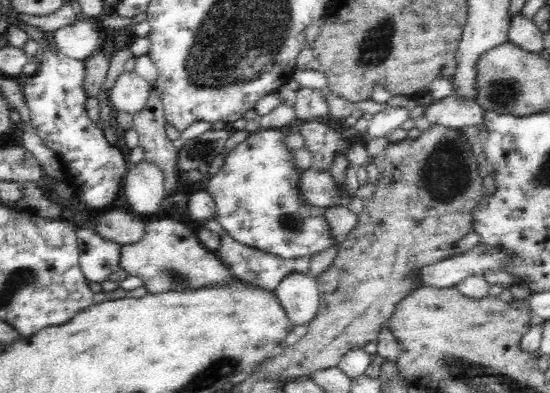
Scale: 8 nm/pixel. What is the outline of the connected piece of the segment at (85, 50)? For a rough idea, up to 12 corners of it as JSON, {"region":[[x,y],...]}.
{"region":[[79,18],[54,31],[68,58],[84,61],[103,39],[95,21]]}

